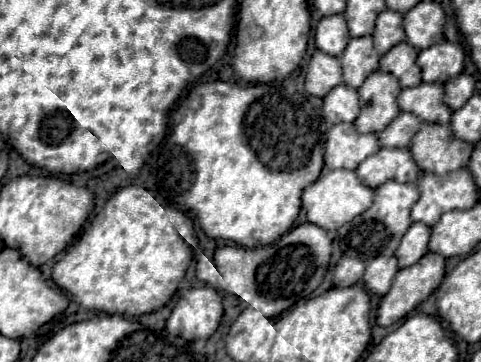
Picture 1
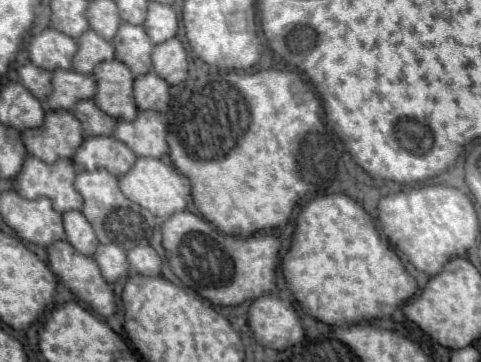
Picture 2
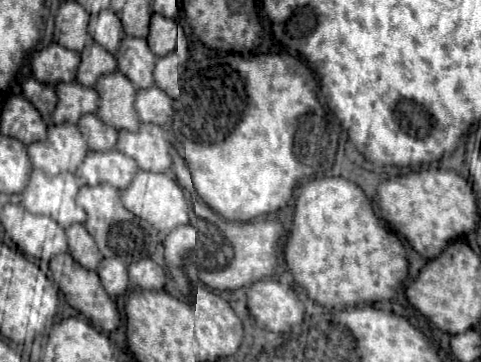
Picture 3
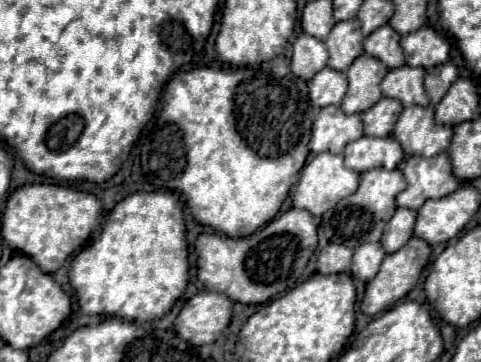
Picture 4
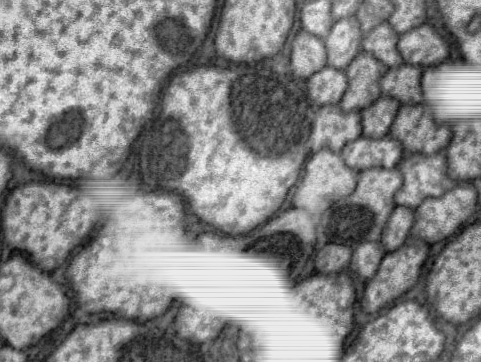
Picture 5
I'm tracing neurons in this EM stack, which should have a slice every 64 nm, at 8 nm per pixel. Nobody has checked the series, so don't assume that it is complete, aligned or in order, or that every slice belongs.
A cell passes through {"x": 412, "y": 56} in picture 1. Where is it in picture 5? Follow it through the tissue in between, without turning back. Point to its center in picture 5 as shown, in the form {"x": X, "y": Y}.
{"x": 382, "y": 42}

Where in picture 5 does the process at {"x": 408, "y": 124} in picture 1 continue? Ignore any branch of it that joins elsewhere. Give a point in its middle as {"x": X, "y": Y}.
{"x": 376, "y": 118}

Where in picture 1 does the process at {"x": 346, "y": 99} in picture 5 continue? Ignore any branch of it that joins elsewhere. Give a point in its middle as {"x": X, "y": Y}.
{"x": 377, "y": 94}

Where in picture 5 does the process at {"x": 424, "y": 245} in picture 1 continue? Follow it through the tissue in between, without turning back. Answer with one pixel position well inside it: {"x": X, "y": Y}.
{"x": 395, "y": 232}

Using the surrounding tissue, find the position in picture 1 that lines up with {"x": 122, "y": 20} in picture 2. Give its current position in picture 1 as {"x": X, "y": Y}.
{"x": 369, "y": 31}

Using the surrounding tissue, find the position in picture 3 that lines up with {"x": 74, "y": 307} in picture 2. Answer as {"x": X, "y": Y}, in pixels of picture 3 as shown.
{"x": 75, "y": 322}

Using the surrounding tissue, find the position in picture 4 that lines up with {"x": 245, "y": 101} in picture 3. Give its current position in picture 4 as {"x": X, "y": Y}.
{"x": 234, "y": 116}

